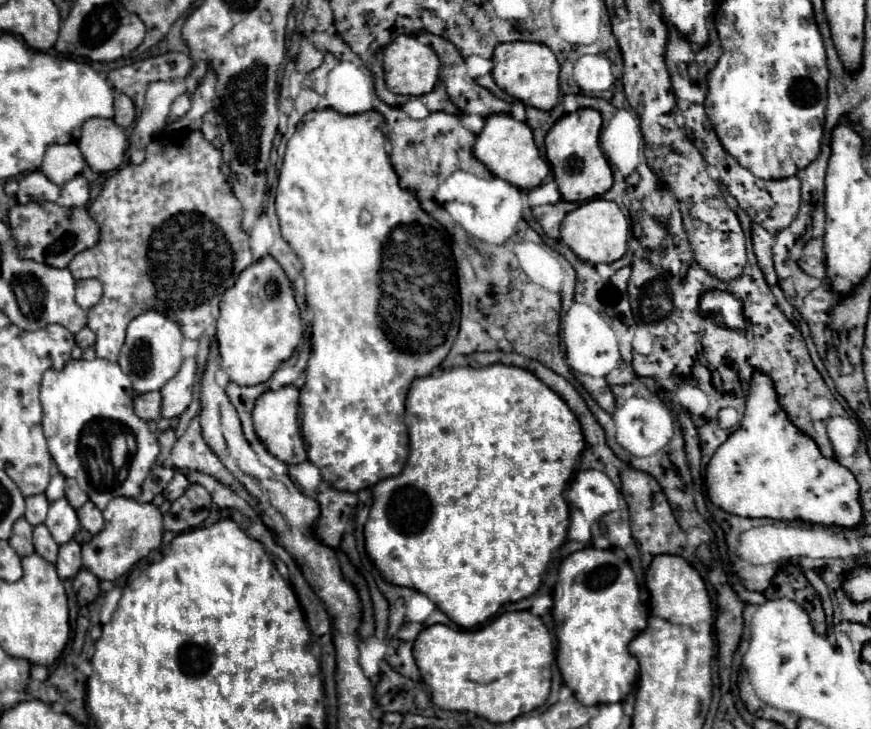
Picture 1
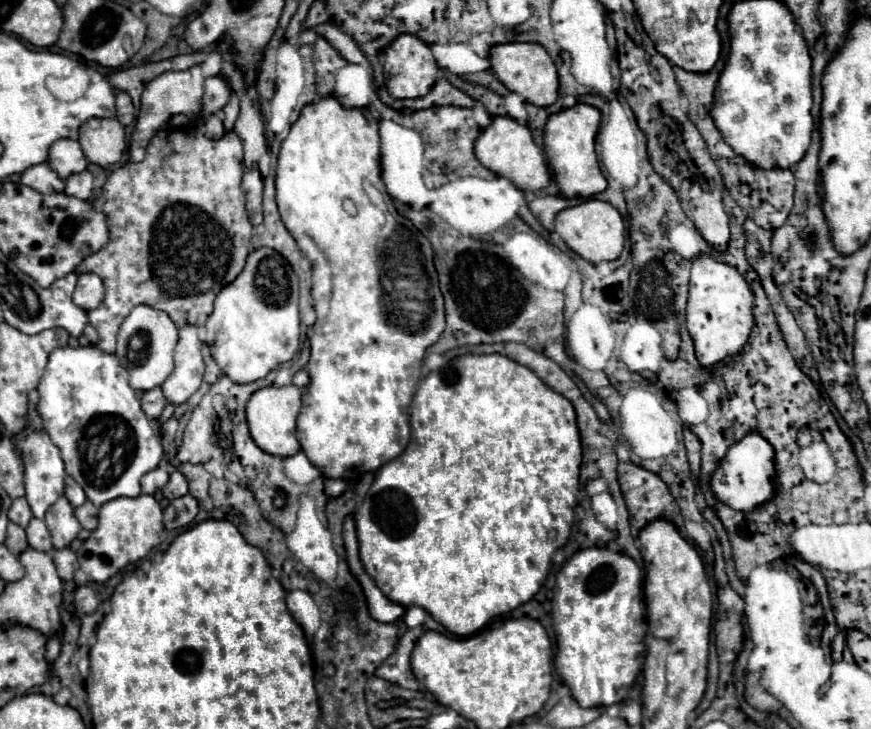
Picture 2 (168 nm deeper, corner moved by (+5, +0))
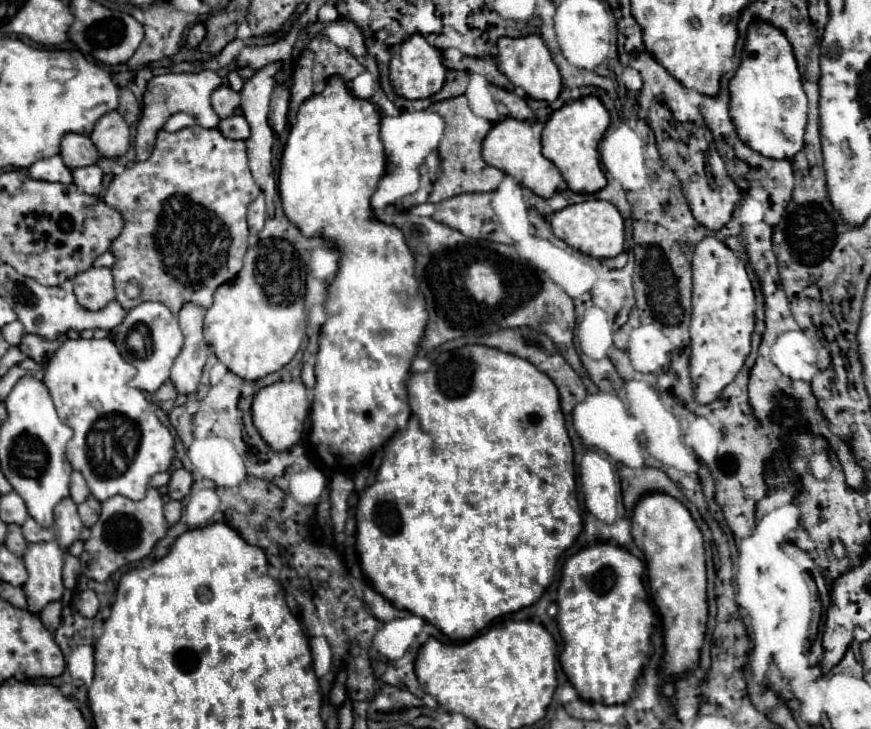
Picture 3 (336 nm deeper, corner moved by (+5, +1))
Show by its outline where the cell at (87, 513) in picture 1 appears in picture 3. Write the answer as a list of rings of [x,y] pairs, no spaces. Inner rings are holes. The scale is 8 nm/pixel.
[[[88,497],[84,503],[78,505],[78,513],[82,517],[82,523],[86,527],[92,527],[98,521],[98,515],[100,515],[100,501],[94,499],[94,497]]]

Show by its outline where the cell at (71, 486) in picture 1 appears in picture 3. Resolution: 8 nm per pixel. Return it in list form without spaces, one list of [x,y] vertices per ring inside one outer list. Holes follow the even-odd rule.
[[[74,471],[70,477],[70,497],[74,499],[74,503],[82,503],[88,495],[90,495],[90,491],[86,487],[84,477],[78,471]]]

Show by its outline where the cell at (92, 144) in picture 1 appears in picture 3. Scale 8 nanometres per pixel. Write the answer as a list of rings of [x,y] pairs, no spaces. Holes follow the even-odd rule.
[[[110,111],[110,115],[98,119],[90,139],[102,157],[116,159],[130,147],[130,129],[118,111]]]

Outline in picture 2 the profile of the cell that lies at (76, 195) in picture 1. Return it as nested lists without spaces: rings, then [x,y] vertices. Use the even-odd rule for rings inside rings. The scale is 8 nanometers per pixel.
[[[84,170],[80,174],[72,174],[70,178],[66,178],[66,194],[70,196],[76,196],[80,200],[88,200],[92,196],[92,182],[94,182],[94,176]]]

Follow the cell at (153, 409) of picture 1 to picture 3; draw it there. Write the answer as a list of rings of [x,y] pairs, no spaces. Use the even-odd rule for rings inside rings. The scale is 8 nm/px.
[[[166,381],[154,395],[152,395],[152,403],[164,411],[170,411],[174,407],[174,399],[178,397],[174,385],[170,381]]]

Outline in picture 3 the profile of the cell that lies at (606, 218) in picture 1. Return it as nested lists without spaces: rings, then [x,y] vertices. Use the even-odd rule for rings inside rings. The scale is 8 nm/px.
[[[590,199],[576,205],[568,205],[550,217],[550,225],[558,239],[566,241],[572,249],[578,249],[596,259],[616,257],[624,249],[624,221],[618,209],[608,201]]]

